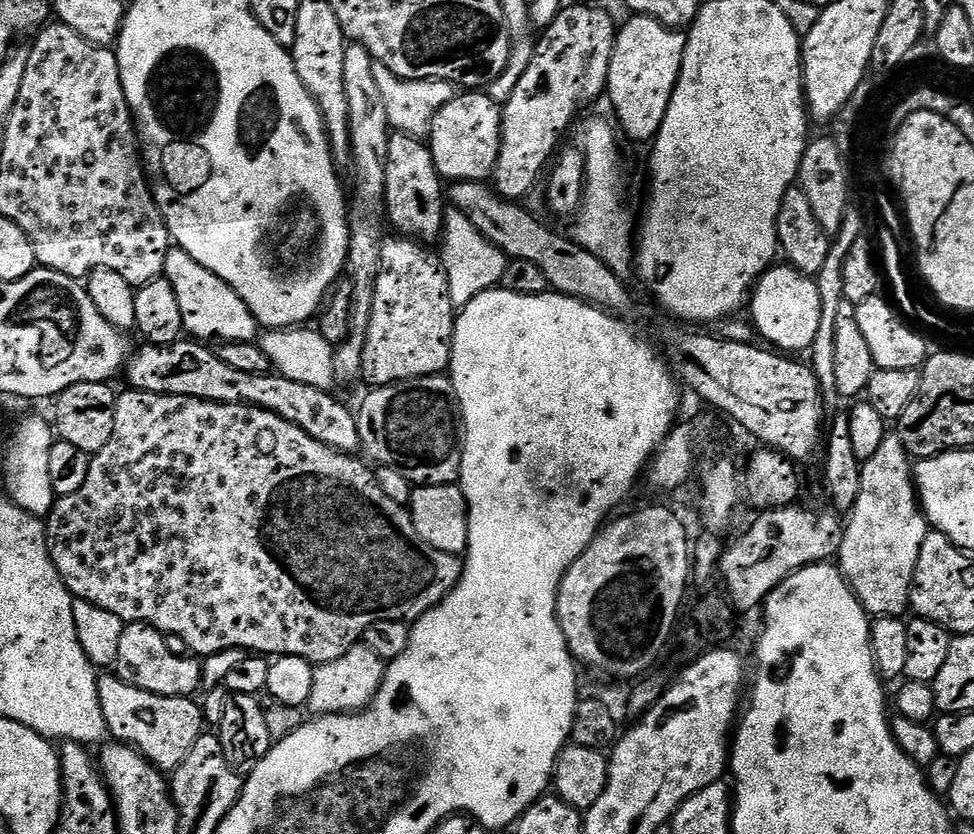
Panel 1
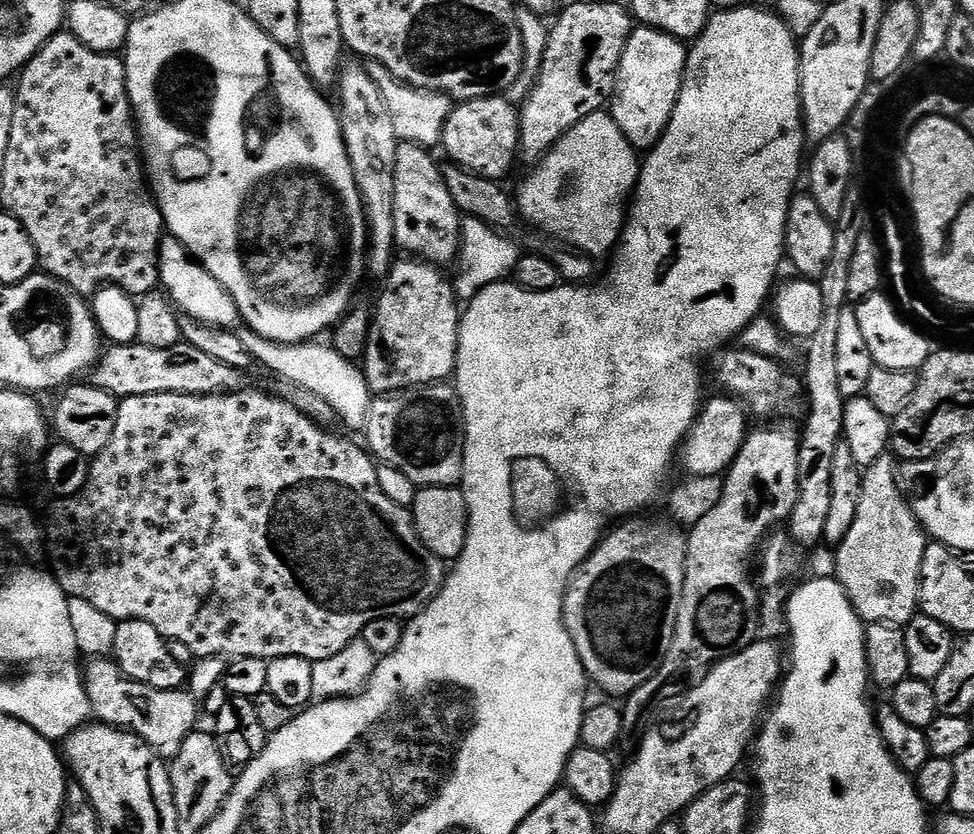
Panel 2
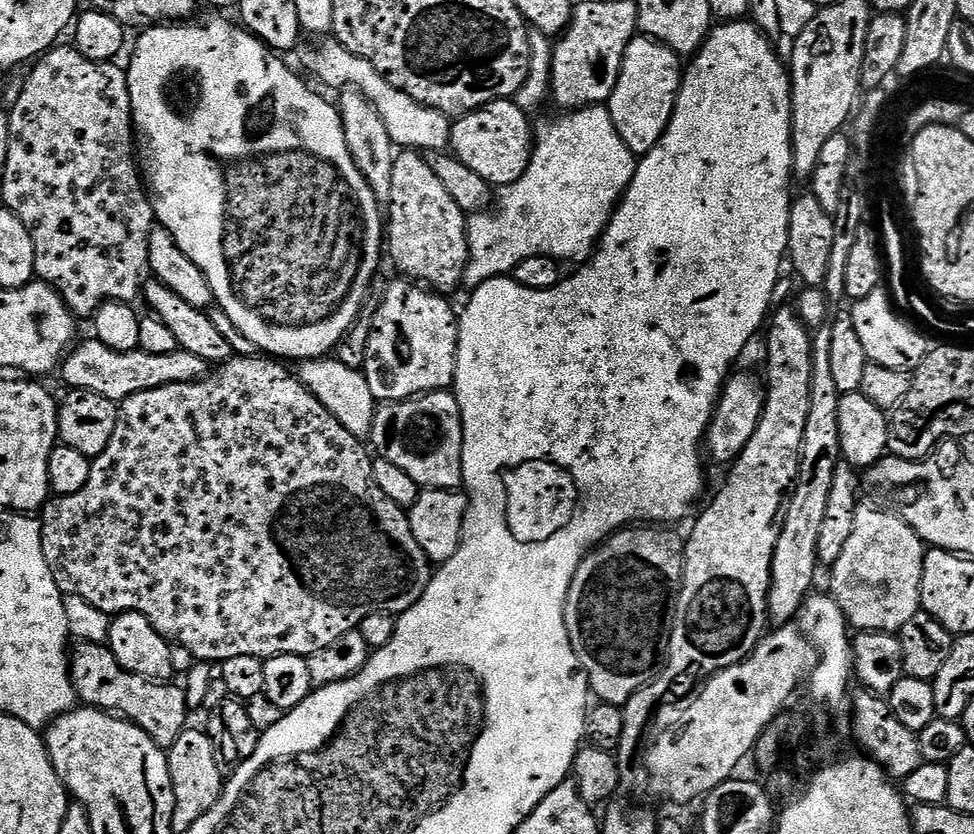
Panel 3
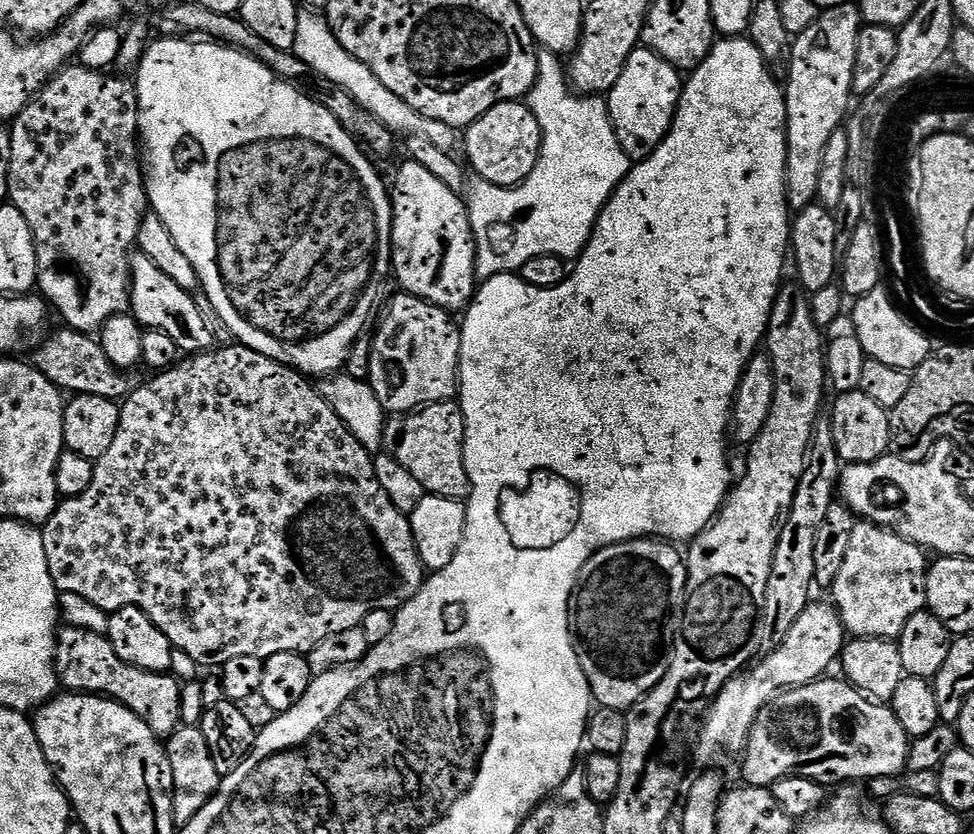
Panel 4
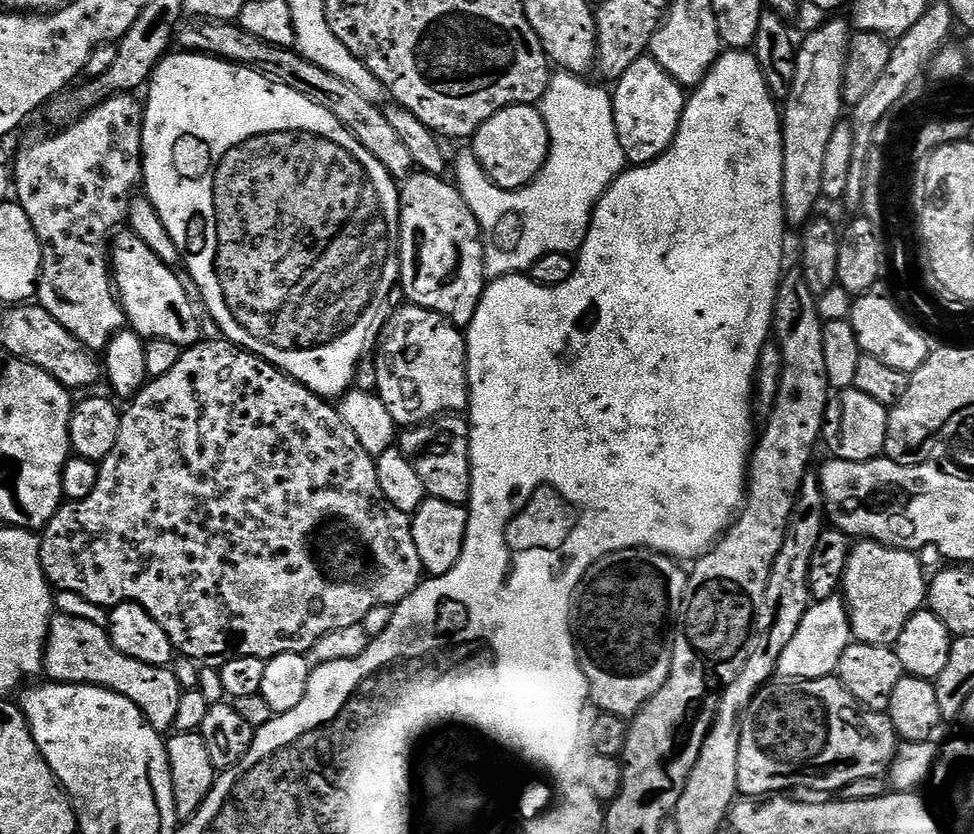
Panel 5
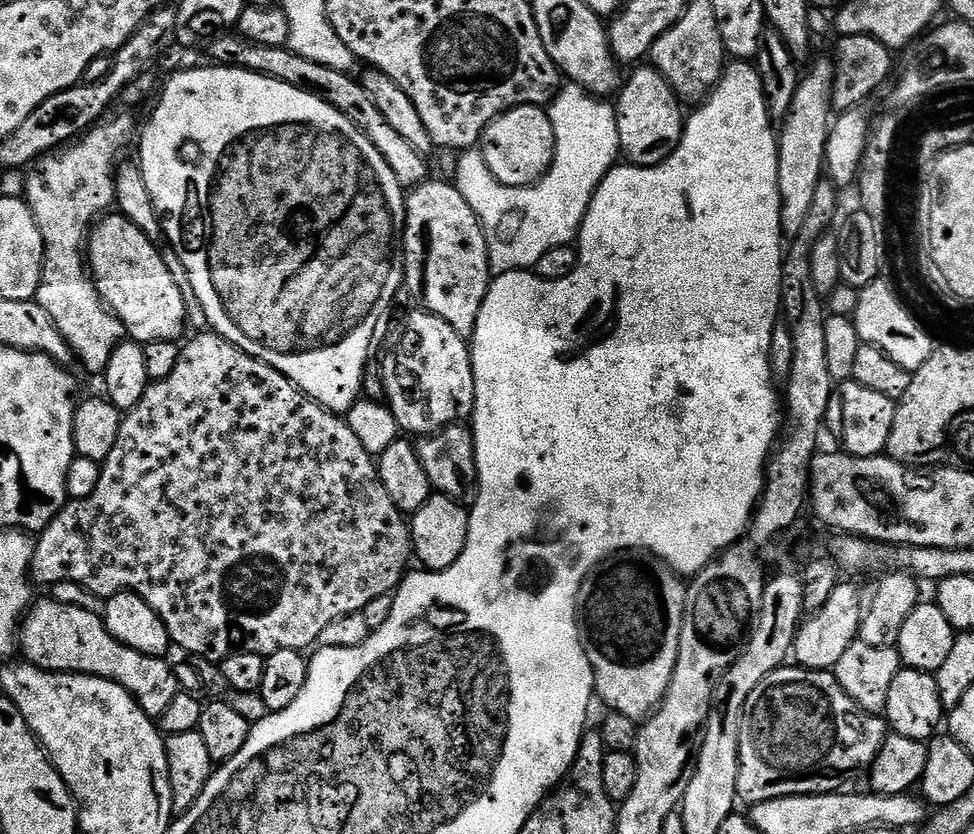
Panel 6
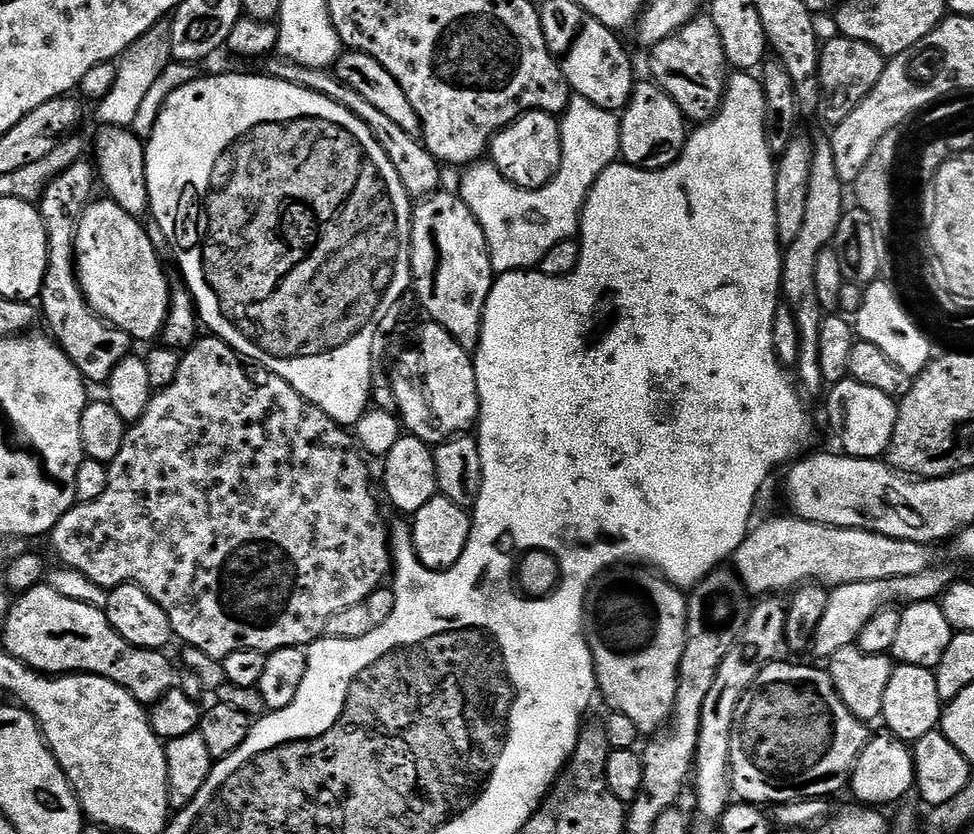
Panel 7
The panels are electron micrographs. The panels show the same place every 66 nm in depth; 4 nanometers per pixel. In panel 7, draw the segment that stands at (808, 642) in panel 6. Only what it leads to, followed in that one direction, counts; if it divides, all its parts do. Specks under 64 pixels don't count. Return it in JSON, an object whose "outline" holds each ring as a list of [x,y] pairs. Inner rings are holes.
{"outline":[[[937,566],[926,569],[922,574],[910,574],[908,578],[875,580],[874,582],[854,582],[853,584],[843,584],[842,586],[831,589],[828,593],[825,613],[822,614],[822,620],[818,623],[818,628],[811,640],[811,651],[816,651],[818,655],[824,656],[823,658],[830,658],[834,654],[838,654],[838,650],[853,647],[859,641],[866,622],[870,622],[870,618],[874,614],[881,612],[884,608],[917,604],[923,600],[936,600],[950,583],[950,577],[942,569],[943,567]]]}

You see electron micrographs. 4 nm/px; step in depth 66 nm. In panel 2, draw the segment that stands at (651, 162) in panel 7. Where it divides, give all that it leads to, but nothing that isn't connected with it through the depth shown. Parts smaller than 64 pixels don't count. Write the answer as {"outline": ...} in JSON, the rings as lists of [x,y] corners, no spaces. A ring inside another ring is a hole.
{"outline":[[[633,27],[616,71],[616,88],[610,101],[610,115],[614,122],[618,122],[618,130],[626,134],[633,148],[651,150],[662,138],[684,85],[687,65],[685,41],[656,28]]]}

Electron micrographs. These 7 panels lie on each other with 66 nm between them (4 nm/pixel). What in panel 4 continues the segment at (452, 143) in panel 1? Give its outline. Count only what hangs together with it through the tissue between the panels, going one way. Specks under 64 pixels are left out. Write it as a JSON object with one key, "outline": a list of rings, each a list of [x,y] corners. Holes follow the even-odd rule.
{"outline":[[[507,100],[482,114],[462,136],[462,152],[468,155],[467,163],[472,163],[471,171],[479,179],[497,184],[499,188],[515,188],[534,170],[540,157],[540,147],[544,133],[538,126],[538,118],[527,103]]]}

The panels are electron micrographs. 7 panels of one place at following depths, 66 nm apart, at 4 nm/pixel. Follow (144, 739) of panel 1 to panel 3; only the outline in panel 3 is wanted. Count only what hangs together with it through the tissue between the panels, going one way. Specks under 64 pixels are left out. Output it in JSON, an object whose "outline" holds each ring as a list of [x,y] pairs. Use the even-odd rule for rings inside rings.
{"outline":[[[77,643],[75,648],[70,656],[70,671],[76,698],[81,705],[103,708],[105,712],[124,717],[150,734],[159,748],[167,750],[174,746],[174,742],[178,742],[178,738],[190,724],[190,709],[183,687],[175,688],[175,683],[172,682],[157,682],[138,674],[130,674],[105,645]]]}

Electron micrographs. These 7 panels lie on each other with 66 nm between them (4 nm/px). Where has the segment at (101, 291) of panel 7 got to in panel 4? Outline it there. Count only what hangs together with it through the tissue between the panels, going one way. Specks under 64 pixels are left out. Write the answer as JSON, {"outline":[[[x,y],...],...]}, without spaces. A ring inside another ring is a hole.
{"outline":[[[142,254],[132,256],[130,273],[130,312],[140,323],[141,329],[170,334],[179,346],[181,353],[199,354],[217,347],[218,341],[210,325],[204,321],[200,308],[196,305],[197,297],[186,291],[174,278],[166,278],[150,258]]]}

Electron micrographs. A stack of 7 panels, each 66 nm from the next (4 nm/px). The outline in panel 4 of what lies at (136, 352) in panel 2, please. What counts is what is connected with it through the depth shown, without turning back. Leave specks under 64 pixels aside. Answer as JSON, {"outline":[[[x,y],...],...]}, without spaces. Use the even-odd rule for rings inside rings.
{"outline":[[[67,326],[61,327],[61,332],[53,334],[49,340],[40,344],[36,352],[34,366],[57,388],[68,394],[78,396],[97,396],[107,400],[123,401],[131,394],[134,381],[127,371],[118,369],[110,358],[106,358],[106,350],[102,350],[99,339],[93,338],[87,332],[76,332]]]}

